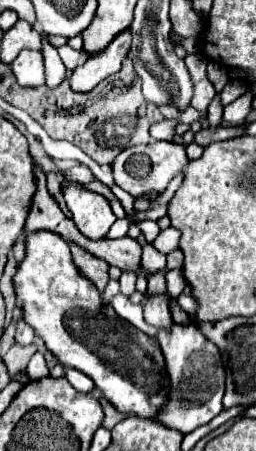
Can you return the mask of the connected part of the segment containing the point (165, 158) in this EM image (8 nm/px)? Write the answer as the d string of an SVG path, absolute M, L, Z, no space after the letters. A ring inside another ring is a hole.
M149 143L149 145L137 145L137 147L129 147L125 151L121 151L113 163L111 163L111 171L113 171L113 179L115 183L125 189L127 193L131 193L133 197L143 195L143 193L151 193L151 191L165 191L169 181L187 165L187 155L185 155L185 147L177 145L177 143ZM137 153L143 153L149 157L151 161L151 171L145 177L133 177L127 171L125 163L127 159Z

